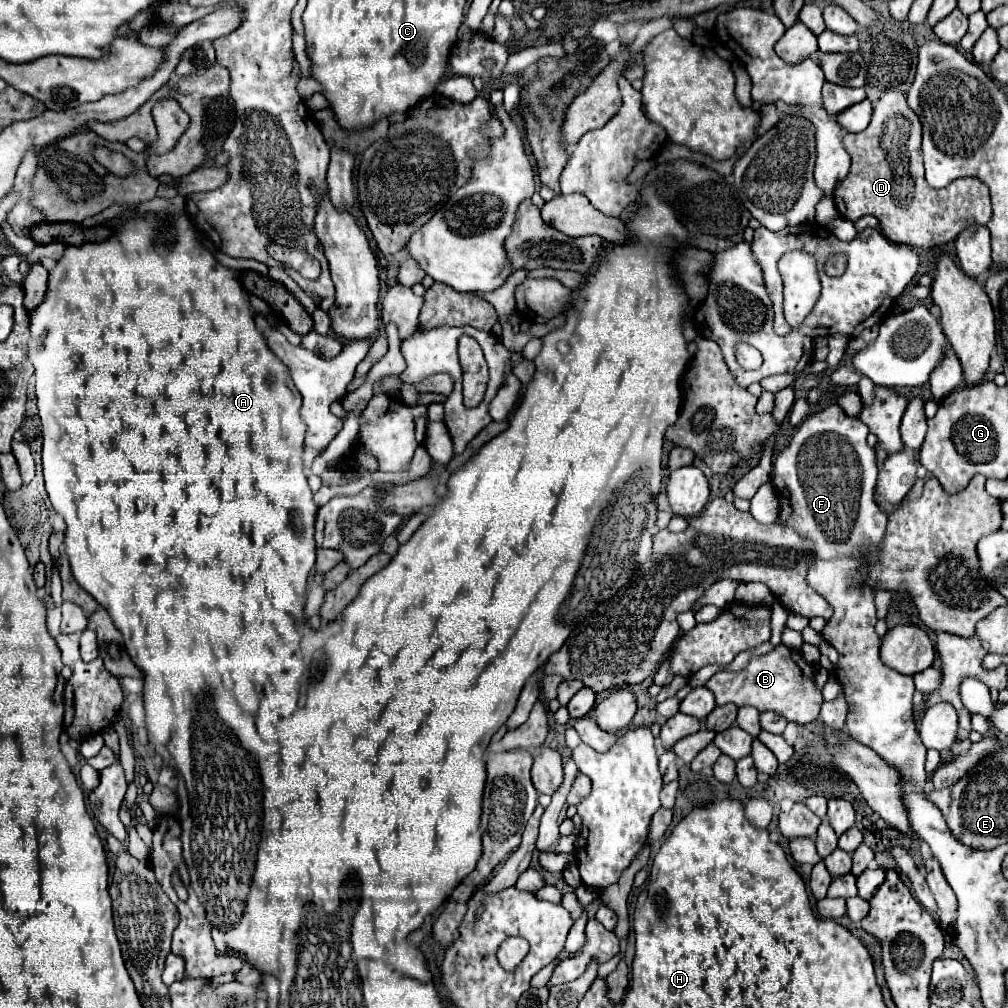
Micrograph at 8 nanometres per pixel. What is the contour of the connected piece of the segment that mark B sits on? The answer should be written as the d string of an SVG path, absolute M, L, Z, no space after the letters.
M780 644L776 650L768 652L766 658L754 658L744 670L720 670L708 682L706 688L714 694L716 704L724 706L728 702L736 706L754 706L760 712L774 710L784 714L790 722L808 724L820 714L822 694L814 686L814 666L808 664L800 652Z

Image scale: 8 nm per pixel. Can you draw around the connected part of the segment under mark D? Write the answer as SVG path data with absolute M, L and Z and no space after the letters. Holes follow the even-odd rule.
M884 92L874 106L872 122L864 132L846 134L844 148L852 158L852 168L846 180L834 192L834 202L842 218L856 222L858 218L872 214L880 220L882 232L896 244L932 248L952 242L968 226L984 226L990 216L990 196L984 182L978 178L960 178L941 189L930 188L924 180L924 162L920 152L922 124L918 116L908 108L902 92ZM896 116L910 122L906 134L894 132L892 138L882 138L884 126Z

